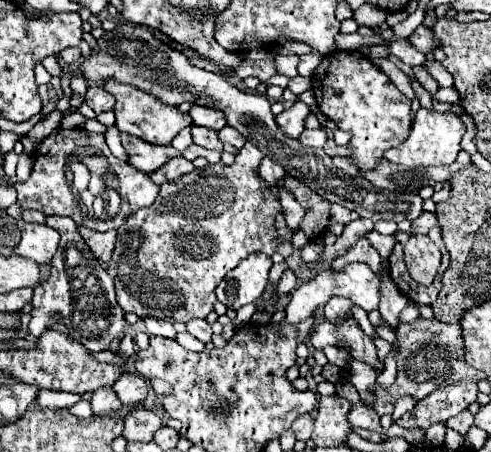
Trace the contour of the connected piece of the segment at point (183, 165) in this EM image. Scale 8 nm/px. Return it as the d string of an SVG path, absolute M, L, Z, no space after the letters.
M177 156L177 158L171 158L169 162L165 162L165 166L161 166L159 170L155 170L155 172L151 174L151 180L153 180L155 184L163 184L163 182L169 182L169 180L179 178L181 174L191 172L193 168L195 168L193 162L185 160L183 156Z

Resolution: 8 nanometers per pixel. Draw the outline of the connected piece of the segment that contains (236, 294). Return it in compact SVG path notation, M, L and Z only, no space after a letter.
M251 254L241 260L217 286L217 298L227 308L241 308L259 300L269 284L269 270L273 262L267 254Z

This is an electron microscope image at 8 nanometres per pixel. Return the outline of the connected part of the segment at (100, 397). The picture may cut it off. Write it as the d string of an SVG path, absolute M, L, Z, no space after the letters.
M105 388L105 390L95 390L91 394L91 406L93 406L93 414L105 414L109 410L119 410L123 404L119 402L117 394L113 394L113 388Z

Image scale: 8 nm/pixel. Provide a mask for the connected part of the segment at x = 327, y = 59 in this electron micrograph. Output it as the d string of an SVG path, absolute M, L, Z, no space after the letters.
M337 50L335 54L323 56L323 62L313 72L313 92L319 110L331 118L337 128L353 136L349 142L351 154L347 158L359 170L373 170L387 148L405 142L413 126L411 100L361 52Z

